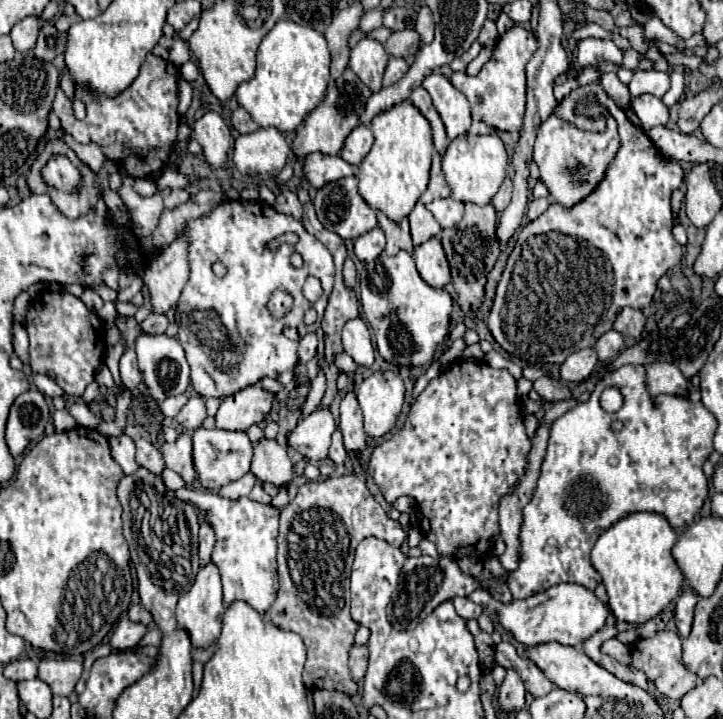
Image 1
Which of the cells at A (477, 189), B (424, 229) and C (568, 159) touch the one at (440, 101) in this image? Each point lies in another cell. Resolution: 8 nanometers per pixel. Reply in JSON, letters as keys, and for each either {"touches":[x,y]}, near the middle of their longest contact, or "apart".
{"A":{"touches":[459,135]},"B":"apart","C":"apart"}

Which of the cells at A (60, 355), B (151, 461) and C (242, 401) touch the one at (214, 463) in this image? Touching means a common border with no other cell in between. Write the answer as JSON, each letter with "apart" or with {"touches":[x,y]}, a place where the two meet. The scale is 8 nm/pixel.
{"A":"apart","B":"apart","C":{"touches":[230,430]}}

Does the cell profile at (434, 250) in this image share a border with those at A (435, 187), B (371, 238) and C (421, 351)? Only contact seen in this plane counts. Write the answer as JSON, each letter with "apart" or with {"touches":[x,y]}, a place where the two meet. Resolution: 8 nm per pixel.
{"A":"apart","B":"apart","C":{"touches":[421,276]}}

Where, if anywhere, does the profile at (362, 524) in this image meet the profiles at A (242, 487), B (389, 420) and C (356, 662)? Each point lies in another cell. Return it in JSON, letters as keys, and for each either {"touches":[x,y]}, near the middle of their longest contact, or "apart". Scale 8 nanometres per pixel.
{"A":"apart","B":"apart","C":{"touches":[349,668]}}

